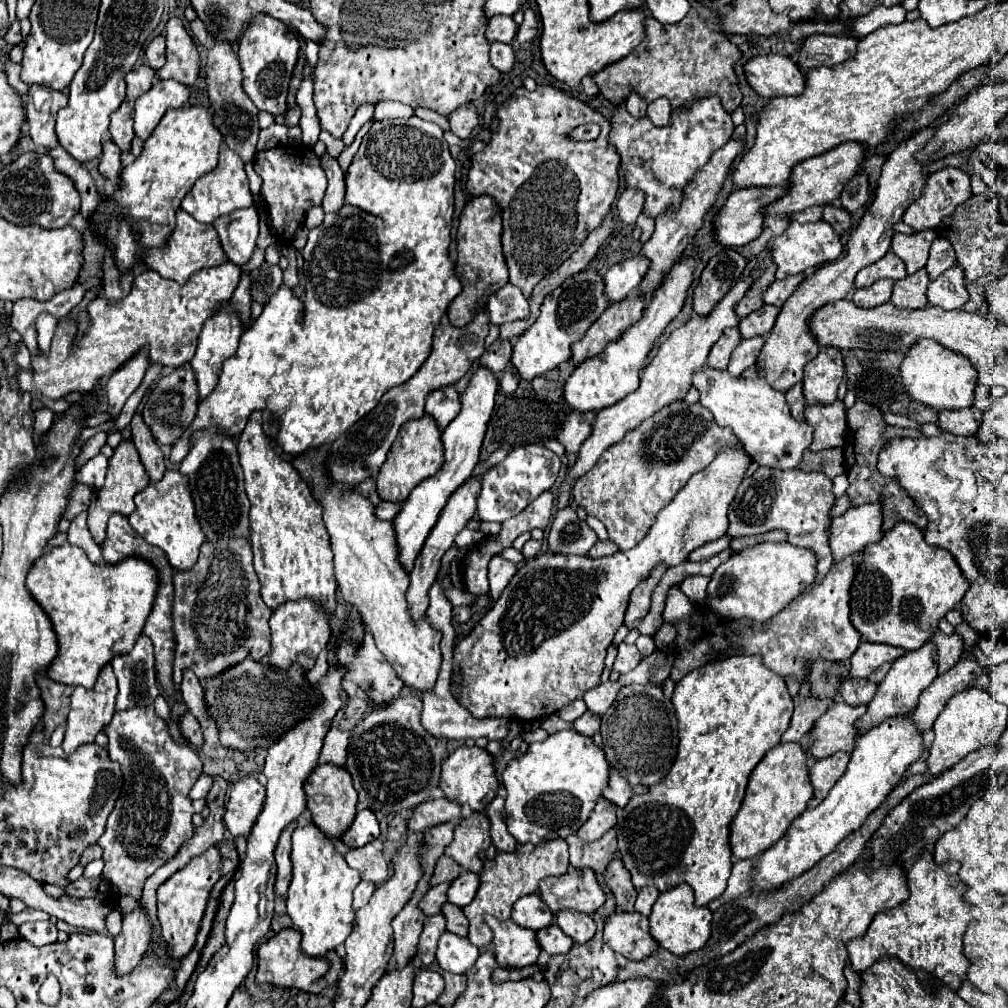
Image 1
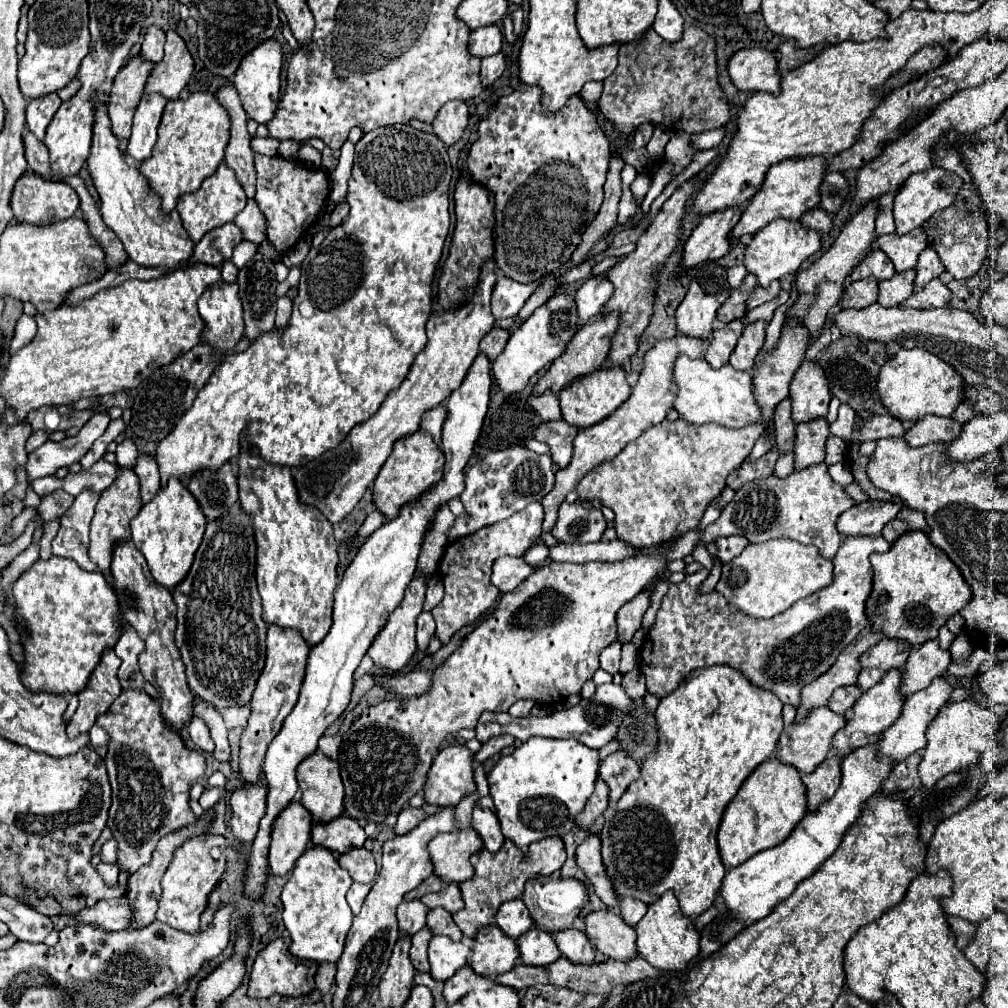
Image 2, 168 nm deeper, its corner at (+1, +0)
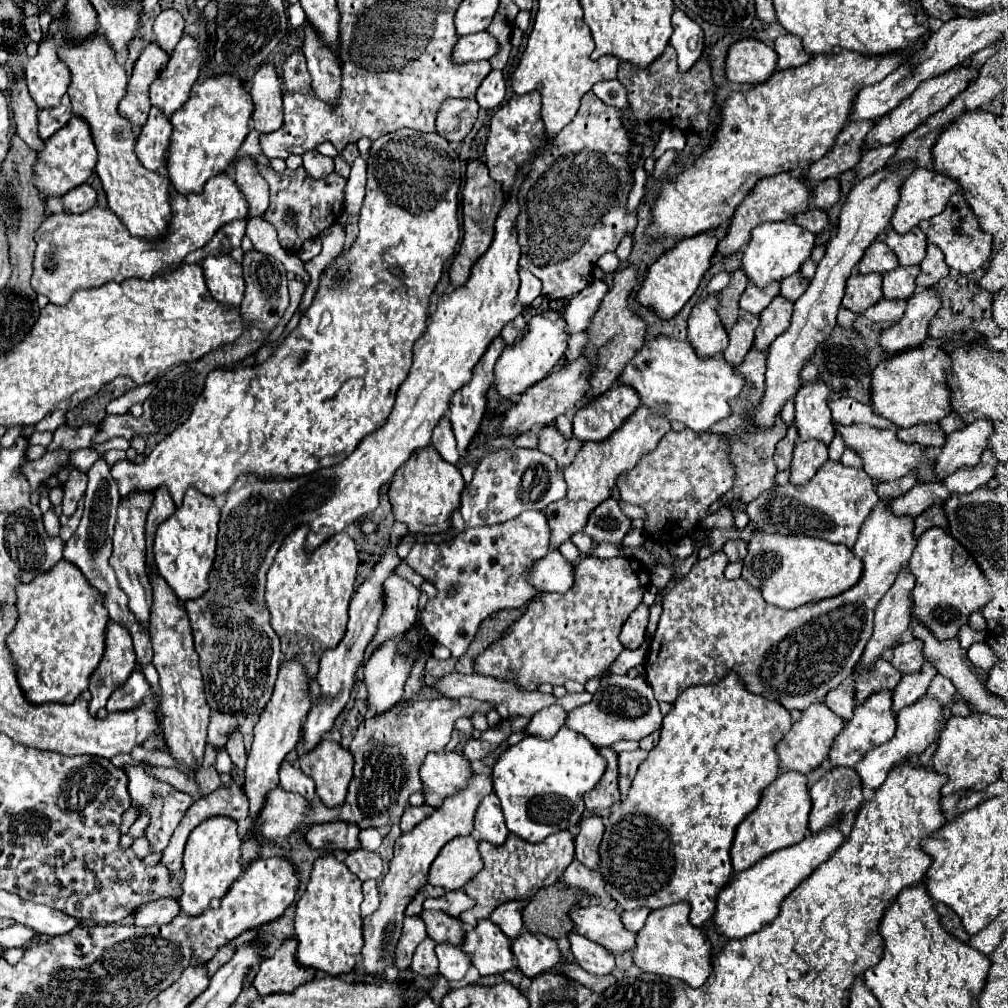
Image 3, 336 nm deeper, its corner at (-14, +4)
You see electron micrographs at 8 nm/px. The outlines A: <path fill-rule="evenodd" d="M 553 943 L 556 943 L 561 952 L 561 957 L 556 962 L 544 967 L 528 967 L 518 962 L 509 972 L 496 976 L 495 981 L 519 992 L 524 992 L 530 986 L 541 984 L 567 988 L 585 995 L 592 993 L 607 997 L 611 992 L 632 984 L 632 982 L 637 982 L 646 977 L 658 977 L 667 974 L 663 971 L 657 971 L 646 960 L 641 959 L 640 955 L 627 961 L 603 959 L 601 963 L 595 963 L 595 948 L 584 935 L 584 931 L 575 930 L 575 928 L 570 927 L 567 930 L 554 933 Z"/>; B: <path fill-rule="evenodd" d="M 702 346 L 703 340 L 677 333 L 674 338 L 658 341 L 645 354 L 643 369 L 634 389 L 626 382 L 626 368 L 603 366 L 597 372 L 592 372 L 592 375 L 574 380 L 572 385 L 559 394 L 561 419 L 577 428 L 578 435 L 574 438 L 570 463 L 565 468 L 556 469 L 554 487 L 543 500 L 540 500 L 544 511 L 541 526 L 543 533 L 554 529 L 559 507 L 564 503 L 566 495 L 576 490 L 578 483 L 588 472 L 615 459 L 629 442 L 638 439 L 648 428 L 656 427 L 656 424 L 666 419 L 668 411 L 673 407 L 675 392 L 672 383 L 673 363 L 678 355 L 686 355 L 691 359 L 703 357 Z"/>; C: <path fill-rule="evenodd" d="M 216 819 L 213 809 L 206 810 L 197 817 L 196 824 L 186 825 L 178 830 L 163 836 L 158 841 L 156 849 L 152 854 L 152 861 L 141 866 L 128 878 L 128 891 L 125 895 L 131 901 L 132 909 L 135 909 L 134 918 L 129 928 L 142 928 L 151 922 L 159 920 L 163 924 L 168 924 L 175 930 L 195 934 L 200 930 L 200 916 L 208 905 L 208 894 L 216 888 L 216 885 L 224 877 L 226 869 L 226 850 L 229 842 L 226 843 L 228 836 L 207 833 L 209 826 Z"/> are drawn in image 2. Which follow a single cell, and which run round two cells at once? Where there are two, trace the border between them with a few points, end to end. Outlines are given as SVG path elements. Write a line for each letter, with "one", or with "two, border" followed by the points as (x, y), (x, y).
A: two, border (561, 957), (564, 956), (574, 963), (594, 963)
B: two, border (631, 389), (627, 398), (606, 418), (593, 426), (578, 430)
C: two, border (206, 833), (188, 837), (173, 852), (161, 877), (161, 893), (155, 918)

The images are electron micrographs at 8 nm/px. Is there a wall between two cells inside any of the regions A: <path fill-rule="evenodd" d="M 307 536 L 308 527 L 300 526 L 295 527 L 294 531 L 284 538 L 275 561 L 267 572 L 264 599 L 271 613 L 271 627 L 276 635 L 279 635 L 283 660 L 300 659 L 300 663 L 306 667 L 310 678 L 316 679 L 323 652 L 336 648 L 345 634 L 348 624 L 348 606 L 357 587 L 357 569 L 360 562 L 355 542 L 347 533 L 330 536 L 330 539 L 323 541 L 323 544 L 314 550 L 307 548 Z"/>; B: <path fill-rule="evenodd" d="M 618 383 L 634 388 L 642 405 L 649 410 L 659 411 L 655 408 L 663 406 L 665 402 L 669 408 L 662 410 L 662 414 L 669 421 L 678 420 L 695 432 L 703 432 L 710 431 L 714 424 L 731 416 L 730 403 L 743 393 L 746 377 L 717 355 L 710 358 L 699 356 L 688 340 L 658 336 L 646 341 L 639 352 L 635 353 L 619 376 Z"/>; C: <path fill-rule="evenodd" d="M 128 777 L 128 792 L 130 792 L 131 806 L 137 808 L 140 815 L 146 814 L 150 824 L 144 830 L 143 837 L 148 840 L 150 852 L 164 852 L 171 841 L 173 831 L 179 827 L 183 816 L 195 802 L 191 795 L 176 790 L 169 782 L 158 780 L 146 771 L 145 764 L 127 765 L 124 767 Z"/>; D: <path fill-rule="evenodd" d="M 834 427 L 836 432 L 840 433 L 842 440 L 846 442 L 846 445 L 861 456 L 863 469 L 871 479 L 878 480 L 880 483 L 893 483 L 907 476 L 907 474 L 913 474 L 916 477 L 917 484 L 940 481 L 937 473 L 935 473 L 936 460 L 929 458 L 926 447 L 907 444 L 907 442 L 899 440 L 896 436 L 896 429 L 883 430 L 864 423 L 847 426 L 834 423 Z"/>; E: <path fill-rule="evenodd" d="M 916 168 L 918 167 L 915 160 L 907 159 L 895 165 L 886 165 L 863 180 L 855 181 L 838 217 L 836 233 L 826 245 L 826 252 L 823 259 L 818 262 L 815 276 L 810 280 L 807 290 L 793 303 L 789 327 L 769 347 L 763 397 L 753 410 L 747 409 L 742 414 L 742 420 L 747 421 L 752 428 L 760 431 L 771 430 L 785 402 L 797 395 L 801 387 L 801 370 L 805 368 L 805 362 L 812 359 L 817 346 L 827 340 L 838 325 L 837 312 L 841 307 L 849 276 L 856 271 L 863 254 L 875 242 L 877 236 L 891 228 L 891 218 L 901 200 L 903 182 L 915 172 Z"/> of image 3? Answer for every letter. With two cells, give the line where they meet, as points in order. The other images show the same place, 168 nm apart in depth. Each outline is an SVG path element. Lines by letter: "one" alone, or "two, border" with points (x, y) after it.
A: one
B: one
C: one
D: one
E: one

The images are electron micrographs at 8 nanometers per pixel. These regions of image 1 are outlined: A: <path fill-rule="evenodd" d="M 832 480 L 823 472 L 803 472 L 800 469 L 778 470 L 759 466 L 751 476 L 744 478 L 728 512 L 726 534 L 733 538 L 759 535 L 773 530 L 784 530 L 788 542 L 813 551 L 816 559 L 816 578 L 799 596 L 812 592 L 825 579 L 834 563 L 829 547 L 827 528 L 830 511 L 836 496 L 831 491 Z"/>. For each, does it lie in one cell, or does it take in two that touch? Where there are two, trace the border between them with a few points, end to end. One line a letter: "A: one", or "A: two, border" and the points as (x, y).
A: one

